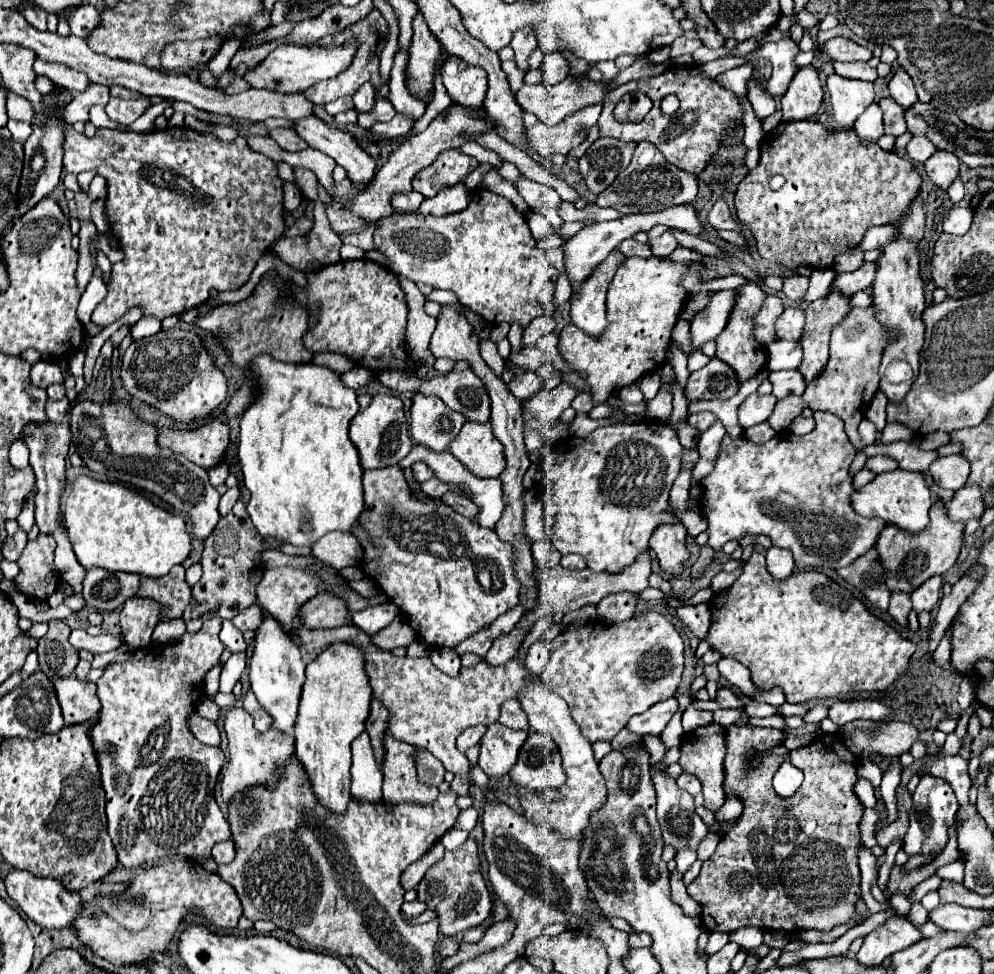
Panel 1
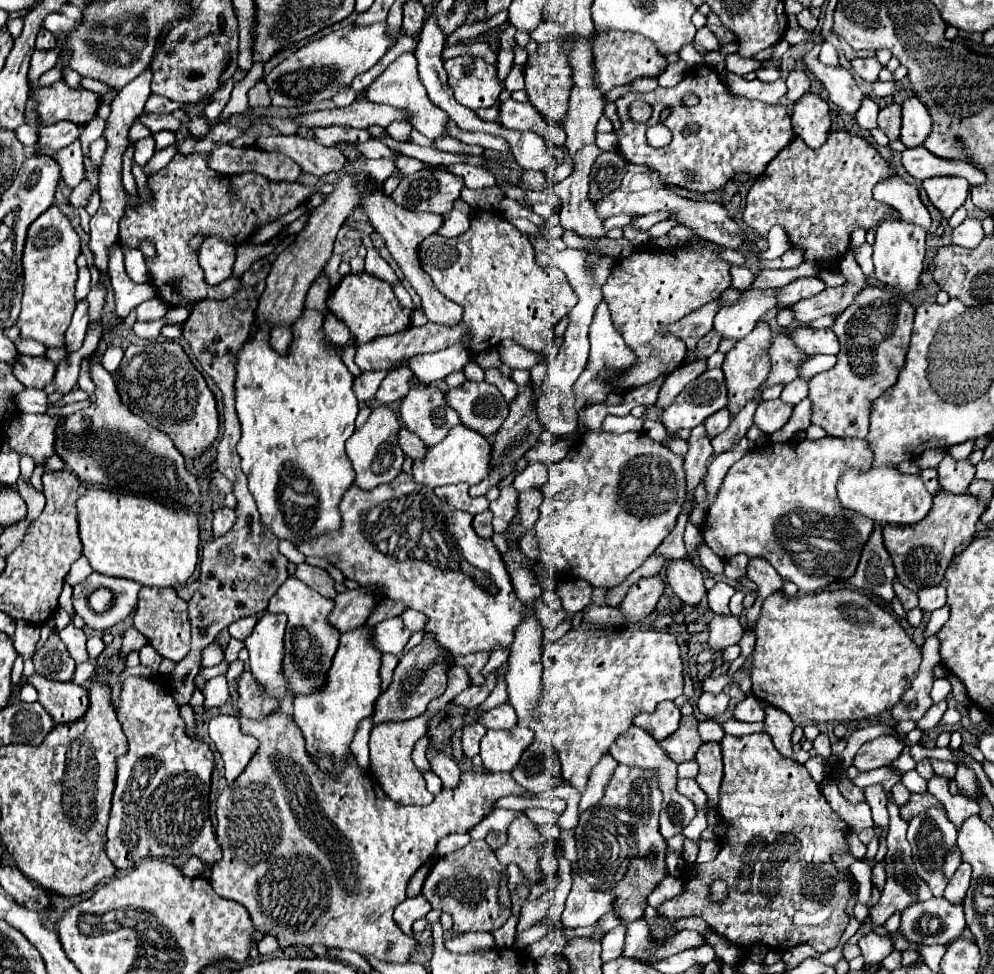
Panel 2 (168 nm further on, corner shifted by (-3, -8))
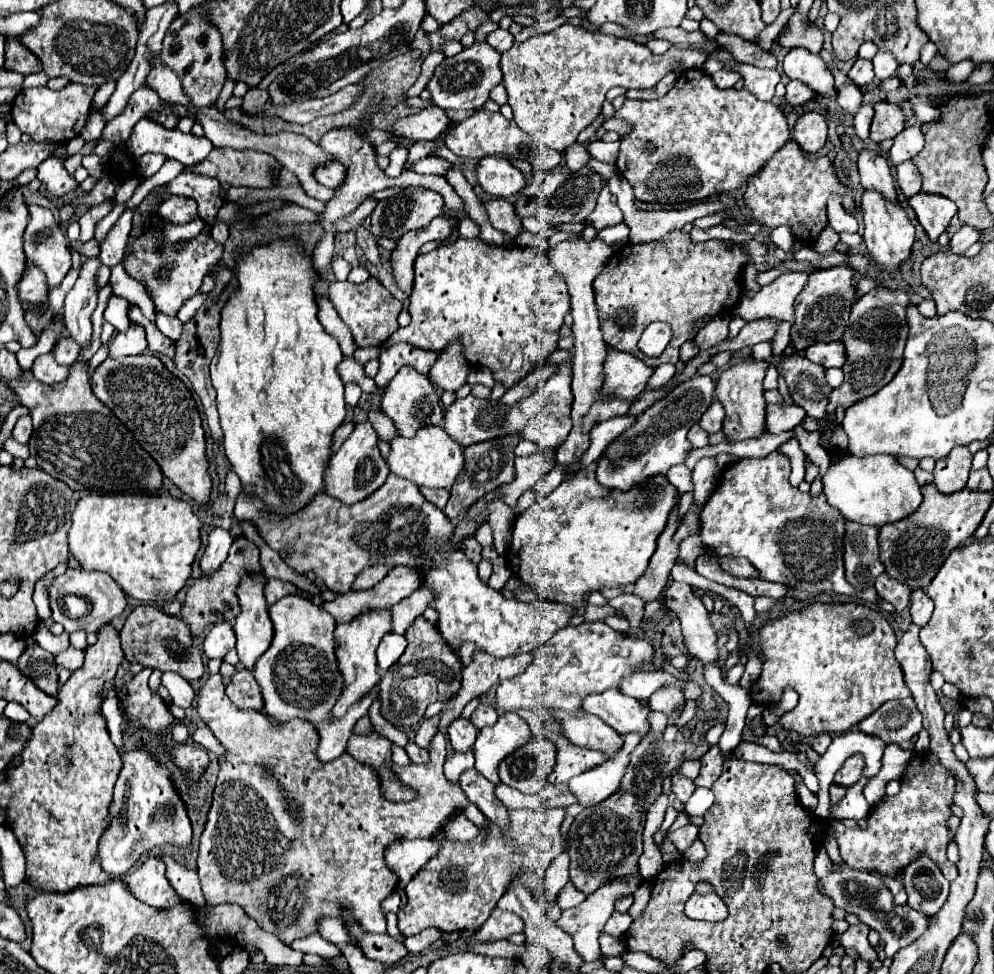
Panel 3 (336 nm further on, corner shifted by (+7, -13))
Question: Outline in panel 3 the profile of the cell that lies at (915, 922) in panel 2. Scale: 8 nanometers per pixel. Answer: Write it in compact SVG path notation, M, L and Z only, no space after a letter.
M834 866L834 872L820 880L820 888L824 894L830 894L830 898L834 900L834 906L856 914L860 922L880 932L880 938L886 942L886 958L892 958L900 948L916 942L918 936L922 936L926 932L926 926L930 924L930 918L918 914L918 910L912 910L908 904L896 906L892 902L890 890L882 884L882 880L872 876L866 870Z

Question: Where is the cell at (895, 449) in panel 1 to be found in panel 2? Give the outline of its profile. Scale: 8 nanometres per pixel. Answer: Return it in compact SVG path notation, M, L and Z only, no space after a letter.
M974 439L972 441L966 441L966 443L960 443L960 445L954 445L948 453L950 455L954 455L954 457L958 457L958 459L966 459L970 453L972 453L972 449L974 449Z

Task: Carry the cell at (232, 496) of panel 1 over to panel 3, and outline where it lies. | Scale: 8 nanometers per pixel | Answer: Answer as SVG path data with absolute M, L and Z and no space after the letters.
M212 528L208 534L208 544L204 548L204 554L200 558L202 572L214 572L228 556L228 550L232 546L232 534L224 528Z

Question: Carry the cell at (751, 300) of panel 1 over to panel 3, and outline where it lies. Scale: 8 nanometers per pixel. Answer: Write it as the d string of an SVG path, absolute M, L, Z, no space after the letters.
M744 358L736 366L726 368L716 382L716 398L722 402L722 406L726 410L722 432L734 442L746 440L746 438L756 438L756 436L764 434L766 400L764 400L764 392L762 392L762 380L764 380L766 368L768 368L766 360Z

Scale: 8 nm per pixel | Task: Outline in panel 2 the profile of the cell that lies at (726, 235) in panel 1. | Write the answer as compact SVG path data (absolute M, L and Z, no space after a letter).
M792 247L784 255L775 260L760 259L761 269L793 269L804 261L804 252L800 248Z

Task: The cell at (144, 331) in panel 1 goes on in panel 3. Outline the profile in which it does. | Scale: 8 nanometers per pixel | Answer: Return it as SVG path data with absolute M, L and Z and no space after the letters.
M112 296L108 302L108 308L104 312L104 320L110 322L118 332L128 330L130 318L128 318L128 300L120 296Z

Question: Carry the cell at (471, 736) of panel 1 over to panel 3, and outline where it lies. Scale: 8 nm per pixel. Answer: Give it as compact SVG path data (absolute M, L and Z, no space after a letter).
M458 718L448 726L448 740L456 752L468 752L476 740L476 734L478 730L464 718Z

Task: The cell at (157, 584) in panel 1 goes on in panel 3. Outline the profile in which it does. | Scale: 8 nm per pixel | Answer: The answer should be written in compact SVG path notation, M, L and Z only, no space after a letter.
M148 604L136 606L130 612L130 616L126 618L126 624L120 632L120 640L122 640L124 656L132 664L150 666L160 672L172 670L172 672L178 672L180 676L184 676L188 682L200 680L200 676L204 672L200 650L192 644L188 626L178 616L170 616L162 610L158 610L156 606L148 606Z

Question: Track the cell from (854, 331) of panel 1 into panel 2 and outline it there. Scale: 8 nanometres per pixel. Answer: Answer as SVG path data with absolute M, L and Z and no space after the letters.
M870 285L856 295L852 305L840 313L832 325L842 345L836 367L810 379L810 385L814 385L814 389L810 389L814 425L822 427L830 437L864 439L868 435L868 413L872 401L896 383L908 353L912 321L912 303L888 287Z

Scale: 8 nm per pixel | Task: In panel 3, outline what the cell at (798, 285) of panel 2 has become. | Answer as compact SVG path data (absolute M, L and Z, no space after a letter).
M844 264L826 268L826 270L818 270L808 276L808 282L806 282L802 294L798 294L796 304L794 304L794 308L796 308L796 340L792 340L790 344L796 350L804 350L804 348L812 346L814 342L830 342L830 340L842 338L844 328L848 326L850 306L856 298L856 292L852 286L854 280L856 280L856 274Z

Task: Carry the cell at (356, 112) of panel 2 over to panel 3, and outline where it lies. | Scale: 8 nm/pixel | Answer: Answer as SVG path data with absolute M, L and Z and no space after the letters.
M430 106L420 110L418 114L398 118L392 124L390 132L412 140L436 140L440 132L448 128L448 124L450 124L450 118L446 116L446 112L438 106Z

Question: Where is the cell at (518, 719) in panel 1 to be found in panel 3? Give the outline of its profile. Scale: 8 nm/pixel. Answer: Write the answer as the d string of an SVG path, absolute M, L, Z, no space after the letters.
M480 704L480 706L474 710L474 714L470 716L470 722L472 722L478 730L482 730L482 728L486 728L486 726L494 726L496 720L498 720L498 712L496 712L496 708L492 708L492 706L488 706L488 704Z

